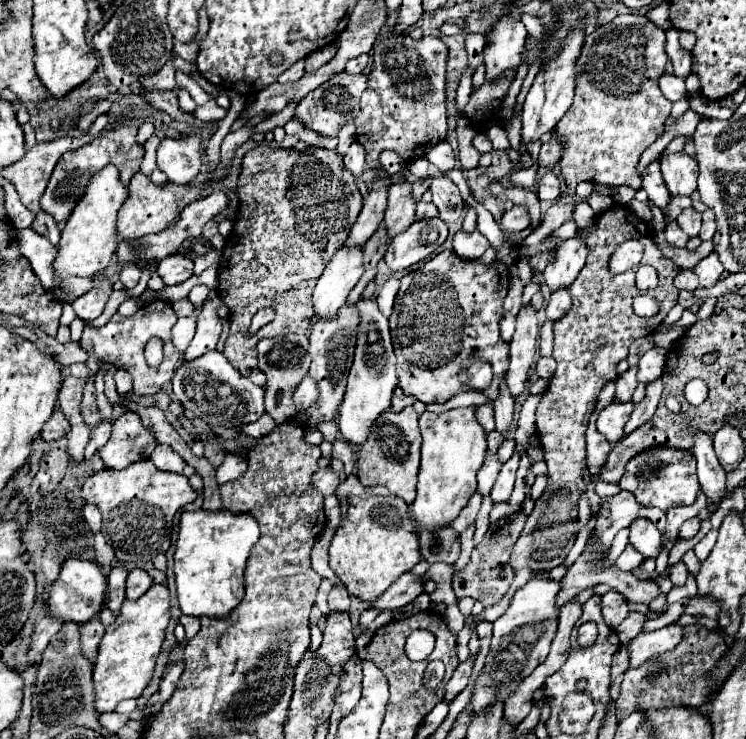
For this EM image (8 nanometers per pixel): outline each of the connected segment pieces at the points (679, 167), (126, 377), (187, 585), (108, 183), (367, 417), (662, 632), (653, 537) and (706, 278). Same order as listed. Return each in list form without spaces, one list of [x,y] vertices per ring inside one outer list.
[[[680,151],[666,159],[660,159],[660,169],[672,197],[692,195],[696,191],[698,163],[688,153]]]
[[[118,369],[118,373],[116,373],[116,387],[118,387],[118,391],[122,395],[132,391],[132,377],[128,371]]]
[[[196,509],[190,513],[182,513],[178,525],[178,539],[174,543],[174,575],[178,587],[178,603],[182,613],[194,617],[226,617],[244,597],[244,567],[250,555],[250,549],[256,545],[260,537],[258,521],[248,513],[232,513],[228,509],[206,511]]]
[[[108,165],[106,169],[98,171],[92,177],[92,181],[86,189],[86,195],[74,207],[74,211],[72,211],[70,219],[66,221],[66,227],[60,235],[60,243],[56,247],[58,249],[56,259],[52,263],[54,275],[58,279],[66,279],[70,275],[92,279],[108,267],[110,257],[118,247],[116,213],[118,213],[118,209],[126,197],[128,197],[128,189],[126,189],[126,185],[120,183],[118,169],[114,165]]]
[[[360,297],[356,303],[356,309],[360,313],[360,329],[358,329],[358,341],[356,341],[356,353],[350,367],[348,383],[344,401],[340,405],[338,413],[338,427],[346,441],[358,445],[366,441],[368,431],[376,417],[390,407],[392,391],[398,385],[396,379],[396,357],[390,343],[390,329],[388,319],[380,313],[376,305],[376,297]]]
[[[678,625],[662,627],[652,633],[642,631],[638,637],[634,637],[632,641],[626,643],[628,657],[630,657],[628,669],[636,669],[636,667],[644,665],[648,659],[674,649],[680,639],[682,639],[682,627],[678,627]]]
[[[634,519],[630,525],[630,545],[644,557],[656,559],[660,553],[660,531],[650,519]]]
[[[710,253],[706,259],[702,259],[694,267],[694,273],[698,275],[698,289],[706,289],[706,287],[716,285],[720,275],[722,275],[722,271],[724,271],[724,267],[720,265],[716,253]]]

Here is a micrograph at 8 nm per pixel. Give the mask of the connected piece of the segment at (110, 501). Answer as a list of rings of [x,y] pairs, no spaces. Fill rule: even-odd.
[[[152,461],[132,463],[124,471],[102,469],[90,475],[82,485],[84,503],[92,503],[102,511],[102,535],[114,549],[118,561],[148,563],[158,553],[166,553],[176,539],[174,515],[176,511],[196,499],[196,491],[188,479],[178,473],[160,471]]]

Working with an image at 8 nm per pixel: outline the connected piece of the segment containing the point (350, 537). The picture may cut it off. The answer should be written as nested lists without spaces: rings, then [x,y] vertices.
[[[348,475],[346,481],[338,485],[336,497],[348,501],[348,517],[330,543],[330,567],[350,595],[372,603],[392,581],[420,561],[418,531],[412,519],[408,519],[406,501],[392,495],[386,487],[364,487],[356,475]]]

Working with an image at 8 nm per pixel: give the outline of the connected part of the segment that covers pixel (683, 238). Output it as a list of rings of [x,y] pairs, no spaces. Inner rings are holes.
[[[676,221],[666,223],[664,237],[666,237],[666,241],[668,241],[672,247],[684,247],[684,245],[686,245],[686,241],[690,239],[690,237],[688,237],[680,227],[678,227],[678,223],[676,223]]]

